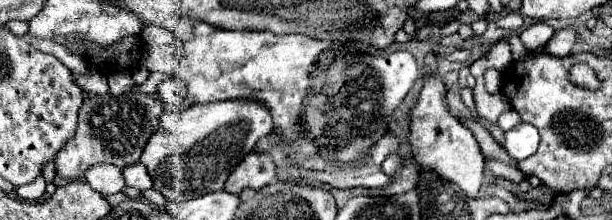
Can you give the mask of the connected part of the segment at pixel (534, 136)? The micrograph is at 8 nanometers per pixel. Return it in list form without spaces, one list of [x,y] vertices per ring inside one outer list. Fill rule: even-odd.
[[[517,124],[513,130],[505,132],[505,150],[511,158],[525,160],[529,158],[539,146],[539,132],[531,124]]]

